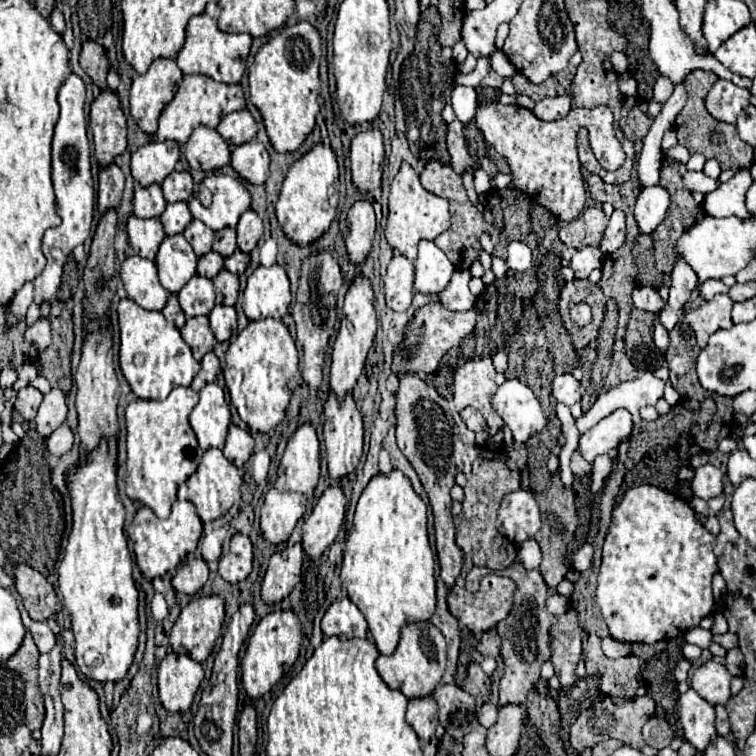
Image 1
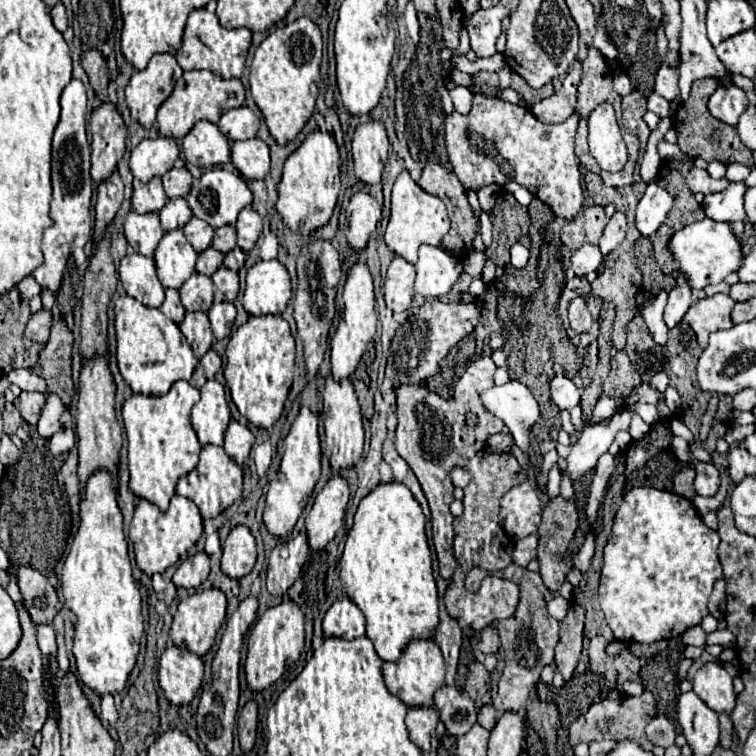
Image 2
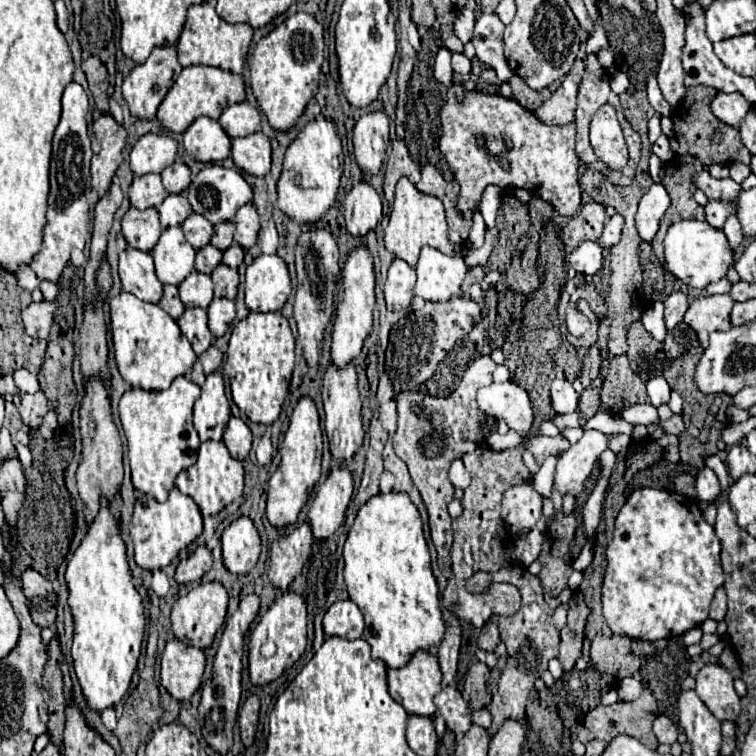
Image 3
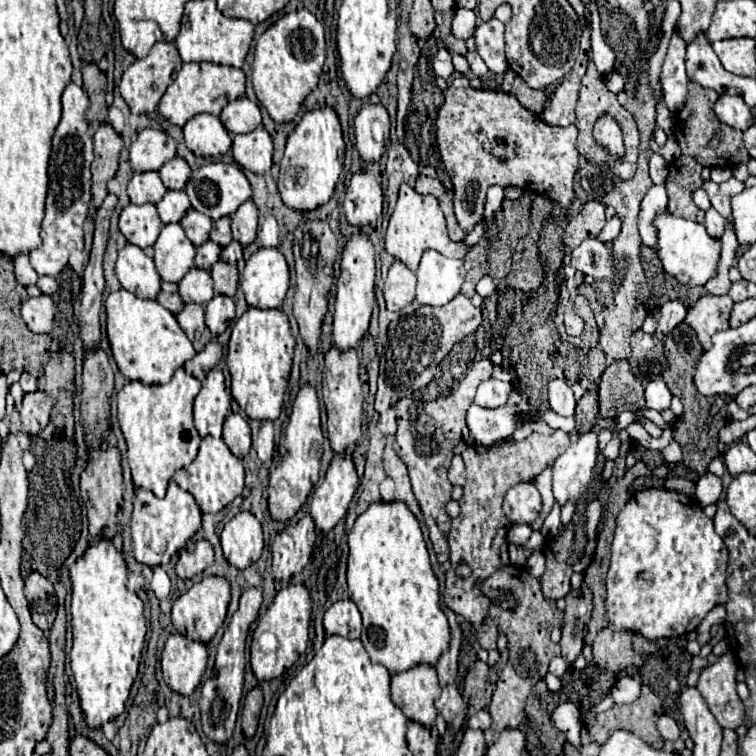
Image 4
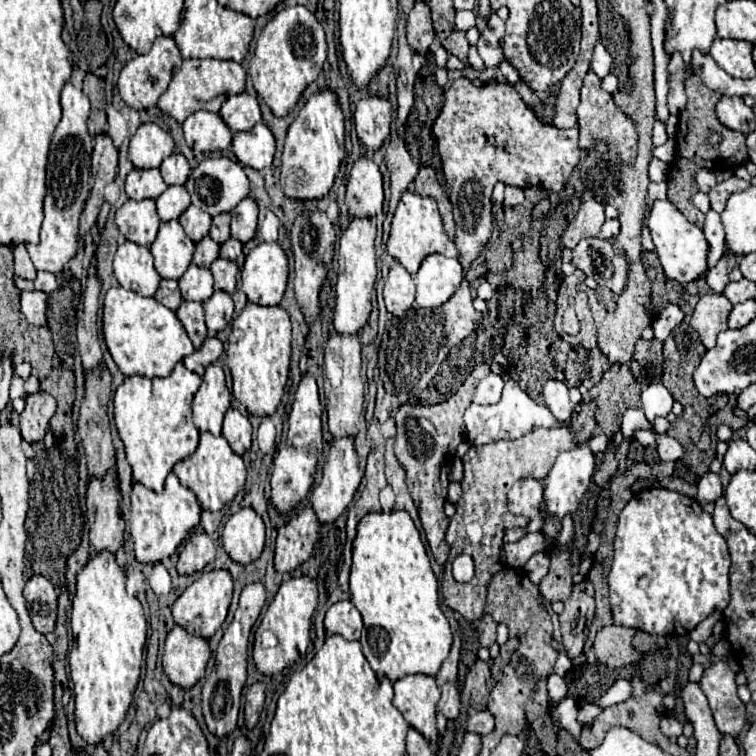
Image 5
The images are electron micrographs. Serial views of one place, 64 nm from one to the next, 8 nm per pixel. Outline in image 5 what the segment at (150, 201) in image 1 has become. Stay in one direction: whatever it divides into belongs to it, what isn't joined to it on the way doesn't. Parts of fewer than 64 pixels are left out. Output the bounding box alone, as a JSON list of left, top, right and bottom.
[126,168,166,200]

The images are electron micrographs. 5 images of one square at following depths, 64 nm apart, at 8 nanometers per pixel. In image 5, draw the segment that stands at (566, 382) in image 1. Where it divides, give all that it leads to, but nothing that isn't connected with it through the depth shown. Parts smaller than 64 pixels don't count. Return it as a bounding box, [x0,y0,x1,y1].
[542,380,572,422]

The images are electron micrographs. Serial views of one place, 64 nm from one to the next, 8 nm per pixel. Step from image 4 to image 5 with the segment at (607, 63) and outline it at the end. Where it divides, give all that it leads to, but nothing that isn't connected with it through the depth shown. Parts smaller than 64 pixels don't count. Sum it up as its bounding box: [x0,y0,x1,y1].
[592,42,612,78]

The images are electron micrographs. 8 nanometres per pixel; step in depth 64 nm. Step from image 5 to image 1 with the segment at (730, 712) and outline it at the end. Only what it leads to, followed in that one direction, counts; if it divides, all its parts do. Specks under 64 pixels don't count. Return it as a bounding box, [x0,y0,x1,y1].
[690,660,732,706]

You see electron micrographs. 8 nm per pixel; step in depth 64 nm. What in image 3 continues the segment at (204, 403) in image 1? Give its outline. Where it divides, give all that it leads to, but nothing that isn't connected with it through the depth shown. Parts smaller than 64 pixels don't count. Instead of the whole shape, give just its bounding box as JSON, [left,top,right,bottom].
[194,372,230,440]

